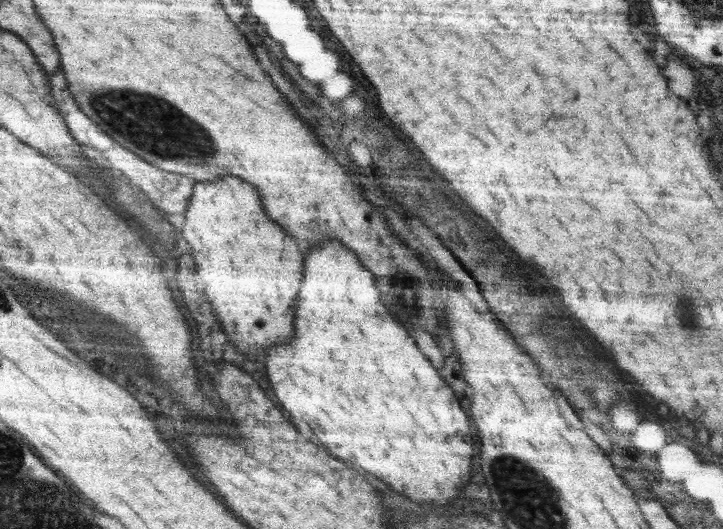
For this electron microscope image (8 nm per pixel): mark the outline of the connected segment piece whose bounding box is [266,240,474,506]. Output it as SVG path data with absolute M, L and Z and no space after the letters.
M328 240L310 250L296 298L294 340L288 346L269 350L268 378L285 410L294 418L302 418L314 436L330 448L330 454L384 480L412 502L446 506L460 496L470 480L474 434L452 390L416 348L408 332L380 304L374 280L358 262L356 254L338 240Z

